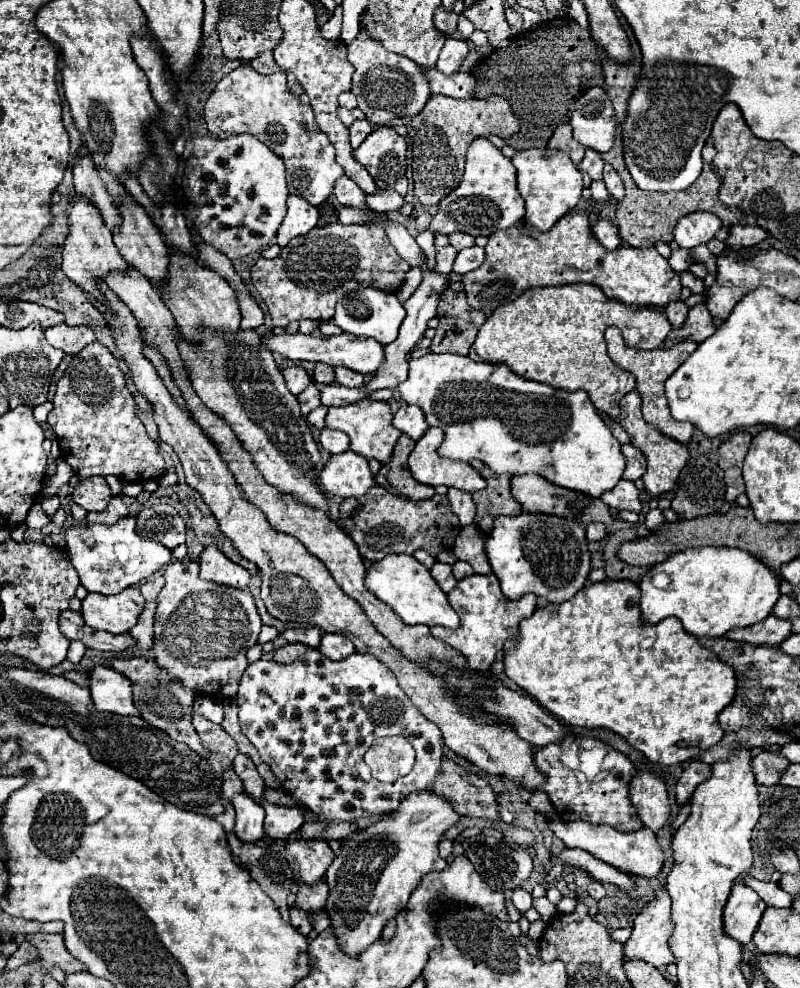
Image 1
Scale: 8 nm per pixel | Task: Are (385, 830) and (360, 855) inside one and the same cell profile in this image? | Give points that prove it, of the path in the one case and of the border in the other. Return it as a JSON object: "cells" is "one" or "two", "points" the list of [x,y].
{"cells":"one","points":[[373,844]]}

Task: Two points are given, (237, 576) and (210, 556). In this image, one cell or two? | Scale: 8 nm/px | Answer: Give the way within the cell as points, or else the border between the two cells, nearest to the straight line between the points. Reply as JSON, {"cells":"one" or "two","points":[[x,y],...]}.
{"cells":"one","points":[[222,567]]}

